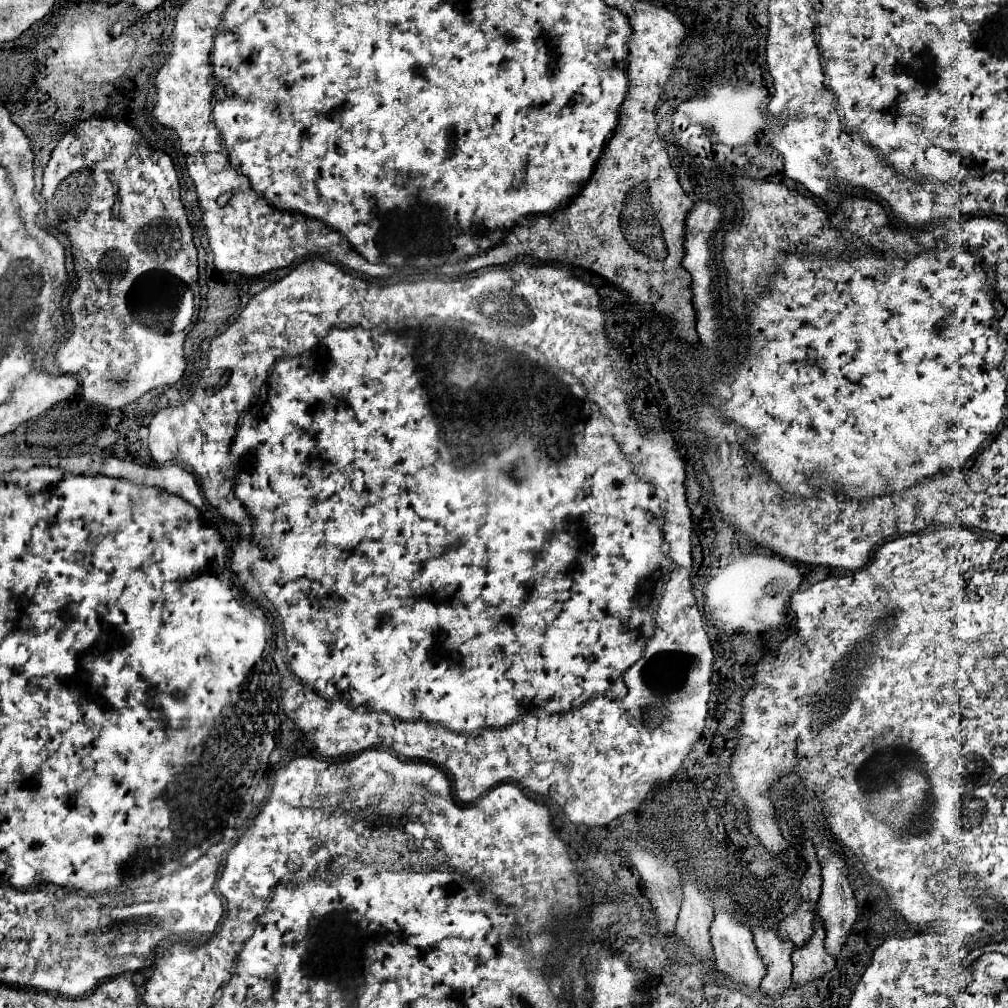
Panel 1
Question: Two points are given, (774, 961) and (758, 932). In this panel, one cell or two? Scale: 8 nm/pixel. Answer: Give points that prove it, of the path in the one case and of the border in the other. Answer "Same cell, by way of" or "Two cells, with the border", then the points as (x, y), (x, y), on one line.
Same cell, by way of (774, 949)

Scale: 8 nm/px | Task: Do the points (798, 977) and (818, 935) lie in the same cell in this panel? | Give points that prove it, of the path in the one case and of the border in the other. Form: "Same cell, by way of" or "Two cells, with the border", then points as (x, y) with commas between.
Same cell, by way of (809, 956)

